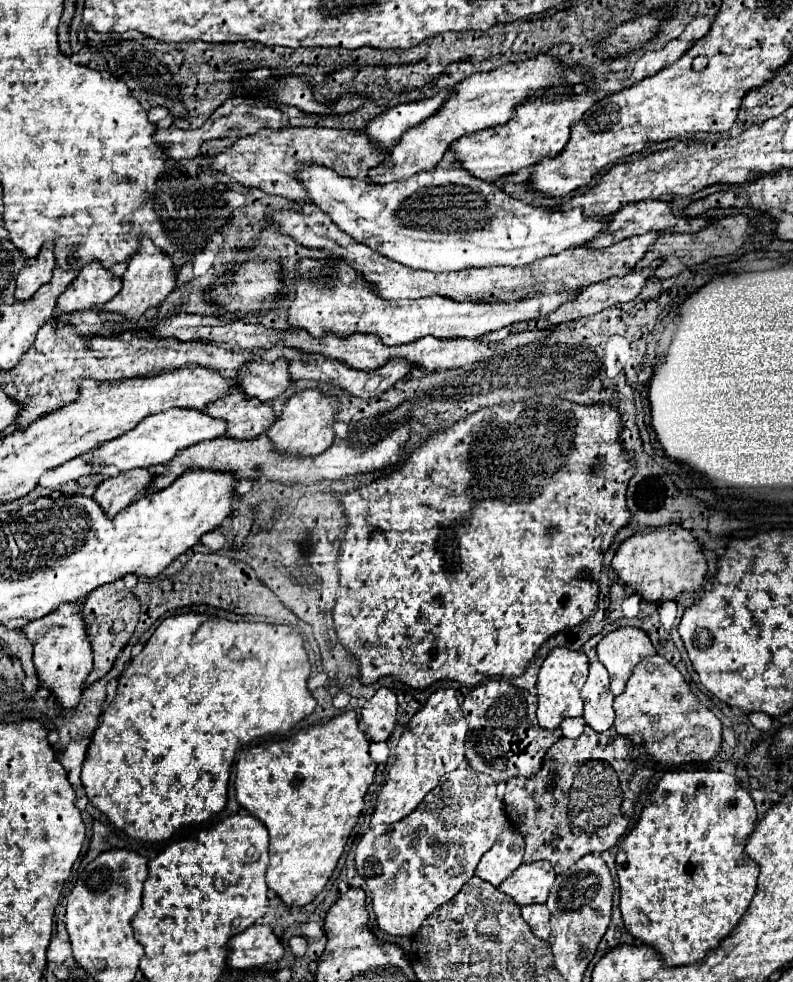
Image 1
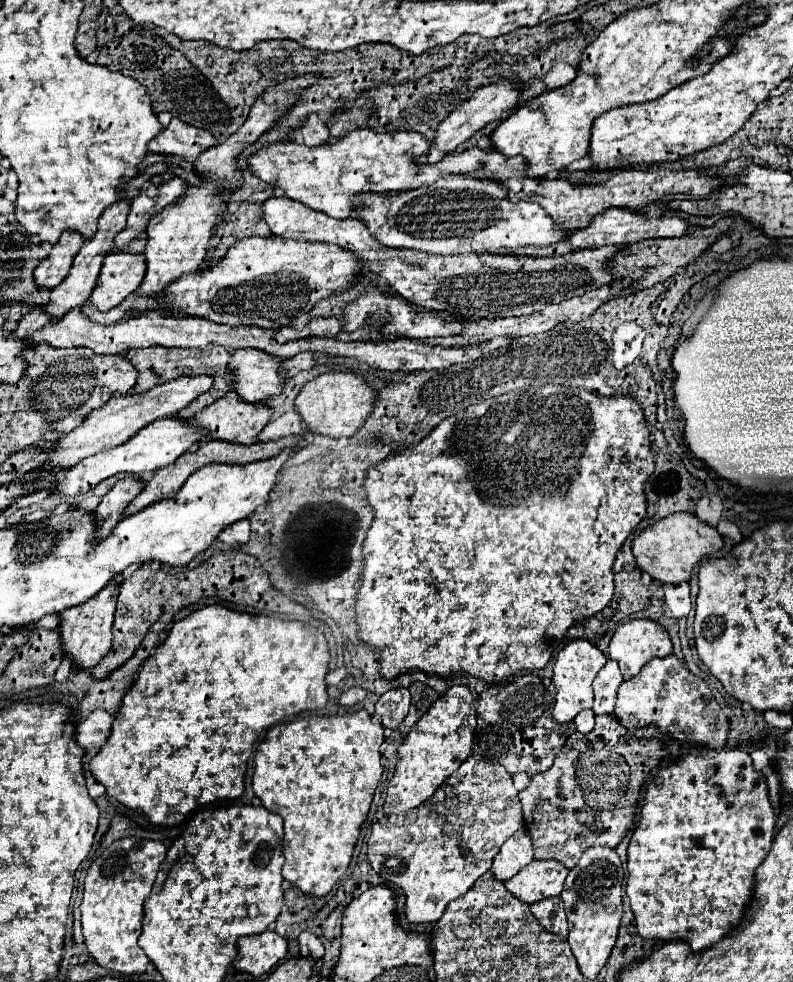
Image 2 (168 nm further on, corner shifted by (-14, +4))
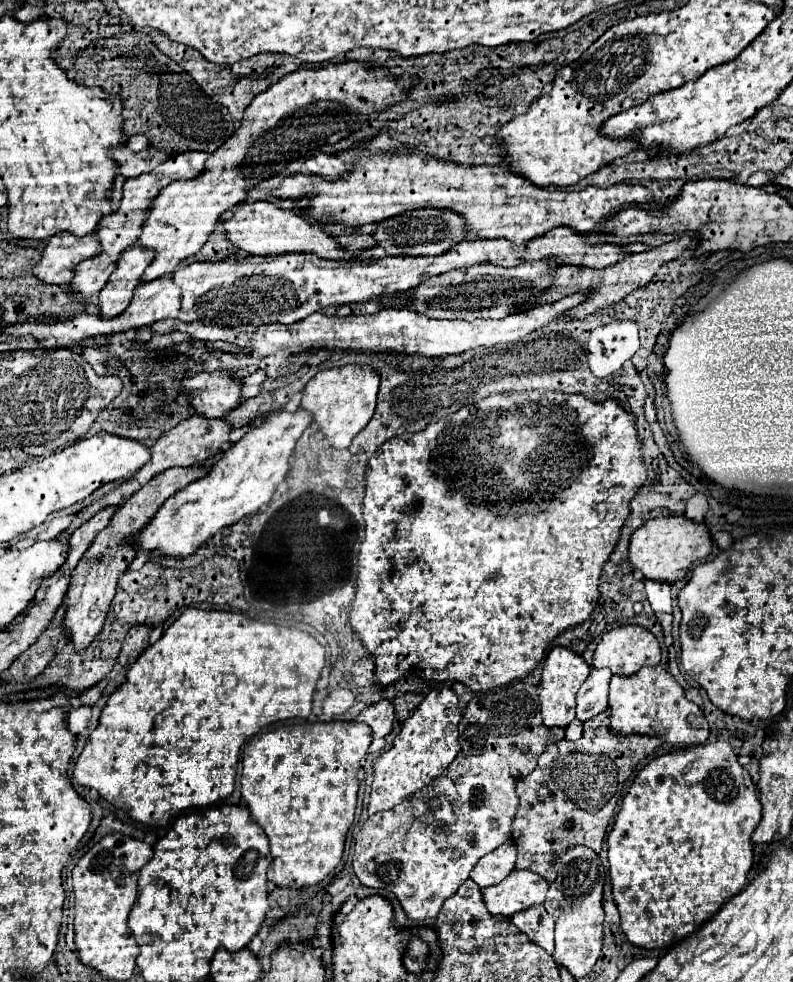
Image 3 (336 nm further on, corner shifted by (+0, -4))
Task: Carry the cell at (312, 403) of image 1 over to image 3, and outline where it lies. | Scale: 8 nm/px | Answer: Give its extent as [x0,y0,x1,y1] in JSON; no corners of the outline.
[300,366,380,448]

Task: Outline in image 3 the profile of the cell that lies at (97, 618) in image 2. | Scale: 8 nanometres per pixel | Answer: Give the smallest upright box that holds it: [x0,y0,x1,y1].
[64,468,208,650]

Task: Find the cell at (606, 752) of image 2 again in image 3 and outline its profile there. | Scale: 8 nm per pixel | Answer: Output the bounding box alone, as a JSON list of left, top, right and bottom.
[512,712,662,882]

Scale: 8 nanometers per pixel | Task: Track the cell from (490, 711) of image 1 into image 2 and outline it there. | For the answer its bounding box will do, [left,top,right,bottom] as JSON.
[474,674,576,776]

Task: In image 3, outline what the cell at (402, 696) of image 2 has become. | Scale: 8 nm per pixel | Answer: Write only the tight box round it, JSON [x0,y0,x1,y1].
[358,700,394,738]

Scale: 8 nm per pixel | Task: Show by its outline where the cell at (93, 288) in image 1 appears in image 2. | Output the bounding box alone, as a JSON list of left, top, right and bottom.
[88,252,146,312]

